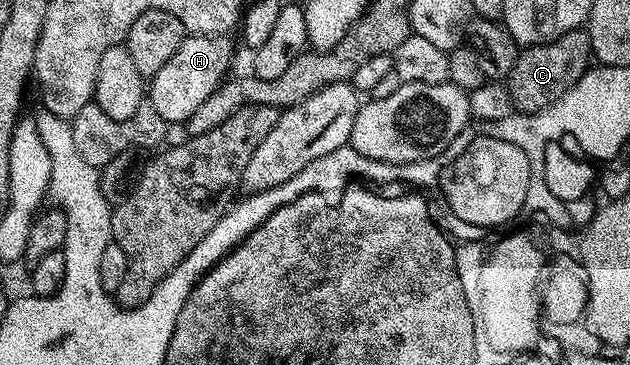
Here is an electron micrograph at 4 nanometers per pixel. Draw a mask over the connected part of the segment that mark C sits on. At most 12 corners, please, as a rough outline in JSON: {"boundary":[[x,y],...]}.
{"boundary":[[589,32],[523,48],[504,84],[519,114],[556,103],[591,65]]}

